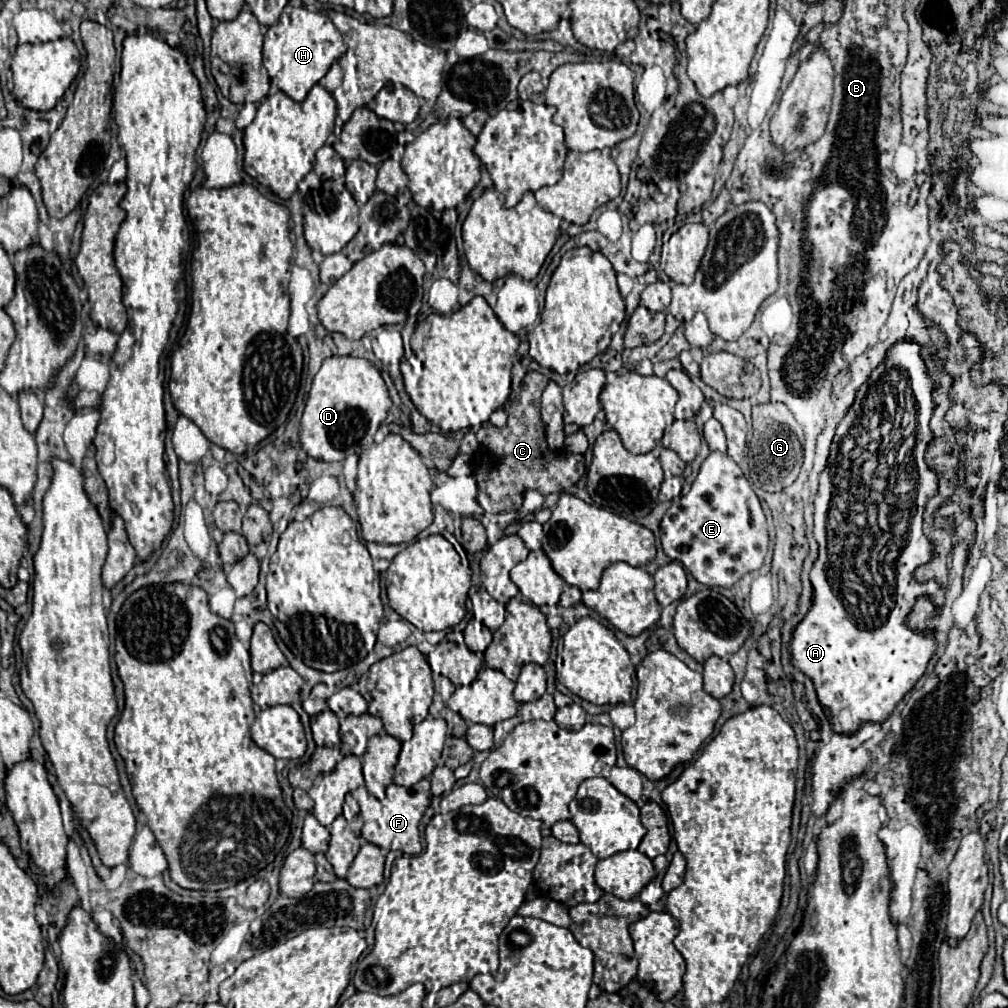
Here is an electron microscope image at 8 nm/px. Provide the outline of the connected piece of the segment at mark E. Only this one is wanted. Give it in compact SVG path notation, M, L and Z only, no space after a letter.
M719 451L703 461L691 489L661 519L661 547L707 587L733 587L745 573L763 565L769 535L763 507L739 465Z

